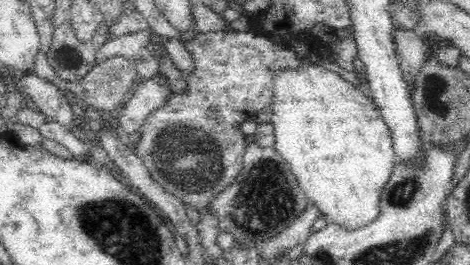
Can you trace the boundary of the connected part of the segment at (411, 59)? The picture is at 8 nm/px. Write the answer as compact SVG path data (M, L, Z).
M415 30L393 31L397 58L402 70L402 76L407 86L412 89L416 85L416 77L426 61L426 44L424 38L418 36Z

